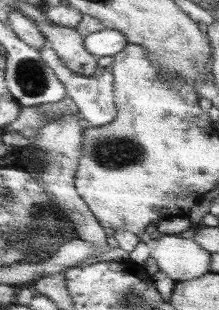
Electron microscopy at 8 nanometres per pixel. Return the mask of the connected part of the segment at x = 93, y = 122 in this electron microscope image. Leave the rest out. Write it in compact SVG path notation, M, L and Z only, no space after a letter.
M45 41L45 45L39 50L39 53L46 66L54 71L56 78L65 86L67 96L75 102L77 114L80 115L80 118L83 118L86 126L104 126L116 116L117 112L113 101L113 74L111 65L104 67L102 76L86 77L66 68L48 41Z

